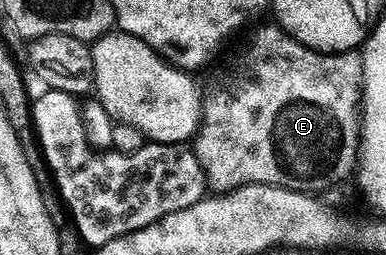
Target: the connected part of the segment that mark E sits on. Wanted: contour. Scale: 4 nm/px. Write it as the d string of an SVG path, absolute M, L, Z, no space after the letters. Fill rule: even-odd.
M270 22L259 28L251 36L251 41L244 48L235 52L235 57L224 66L211 89L201 96L202 115L198 131L193 137L193 151L201 162L203 173L207 176L208 189L219 194L226 194L243 184L276 184L289 190L323 194L330 184L343 180L354 173L357 168L357 137L361 132L361 85L363 82L363 57L358 51L348 52L314 52L297 42L289 33L284 32L278 23Z

